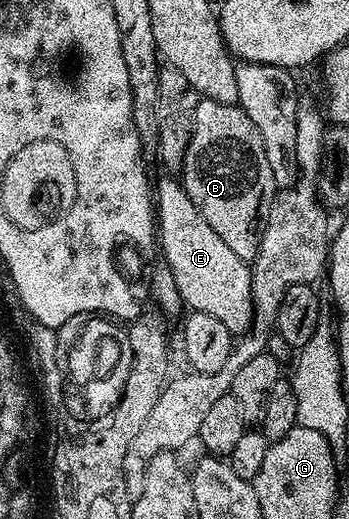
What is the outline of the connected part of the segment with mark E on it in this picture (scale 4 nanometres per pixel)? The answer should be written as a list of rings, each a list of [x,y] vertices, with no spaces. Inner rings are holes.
[[[163,174],[159,181],[153,184],[153,203],[157,221],[157,248],[165,259],[166,268],[173,274],[173,282],[177,282],[177,290],[181,294],[184,305],[190,311],[213,314],[233,334],[242,334],[252,327],[254,302],[251,301],[251,270],[248,261],[237,258],[233,249],[219,237],[201,218],[201,210],[193,206],[193,198],[183,189],[182,183],[174,175]]]

